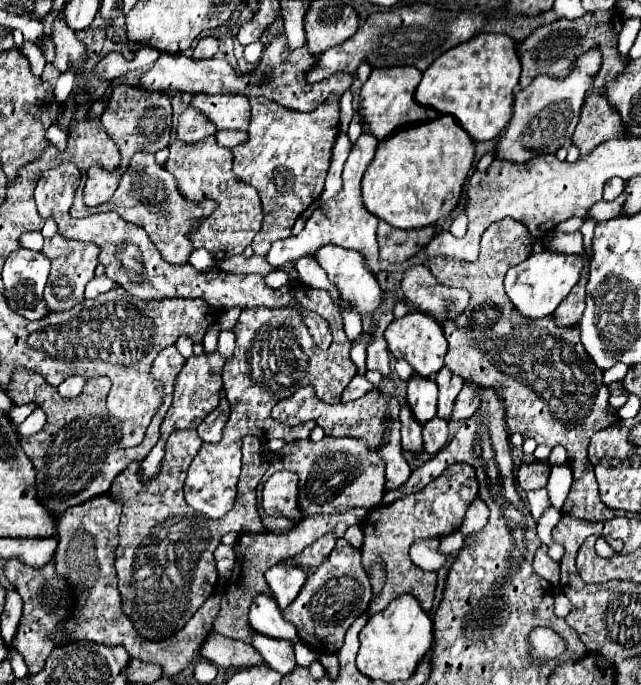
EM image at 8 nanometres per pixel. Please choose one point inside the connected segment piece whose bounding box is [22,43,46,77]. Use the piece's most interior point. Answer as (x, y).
(37, 61)

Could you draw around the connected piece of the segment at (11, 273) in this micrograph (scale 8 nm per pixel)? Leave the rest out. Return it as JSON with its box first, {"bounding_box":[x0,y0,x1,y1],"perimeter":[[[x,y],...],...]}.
{"bounding_box":[2,249,50,321],"perimeter":[[[18,249],[6,257],[2,279],[4,279],[4,291],[6,291],[8,305],[14,313],[18,313],[30,321],[44,319],[50,313],[46,307],[46,301],[42,299],[42,293],[44,293],[44,287],[48,281],[48,273],[50,273],[50,259],[46,259],[40,251]]]}

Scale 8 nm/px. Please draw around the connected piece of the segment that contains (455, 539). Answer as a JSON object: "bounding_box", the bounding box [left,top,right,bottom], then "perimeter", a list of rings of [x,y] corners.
{"bounding_box":[438,531,464,555],"perimeter":[[[454,531],[452,535],[446,535],[440,539],[440,547],[438,551],[444,553],[444,555],[456,555],[460,551],[460,547],[464,545],[462,541],[462,535],[458,535],[458,531]]]}

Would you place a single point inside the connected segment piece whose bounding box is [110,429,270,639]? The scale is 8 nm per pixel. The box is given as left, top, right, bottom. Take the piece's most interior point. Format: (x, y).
(157, 529)

